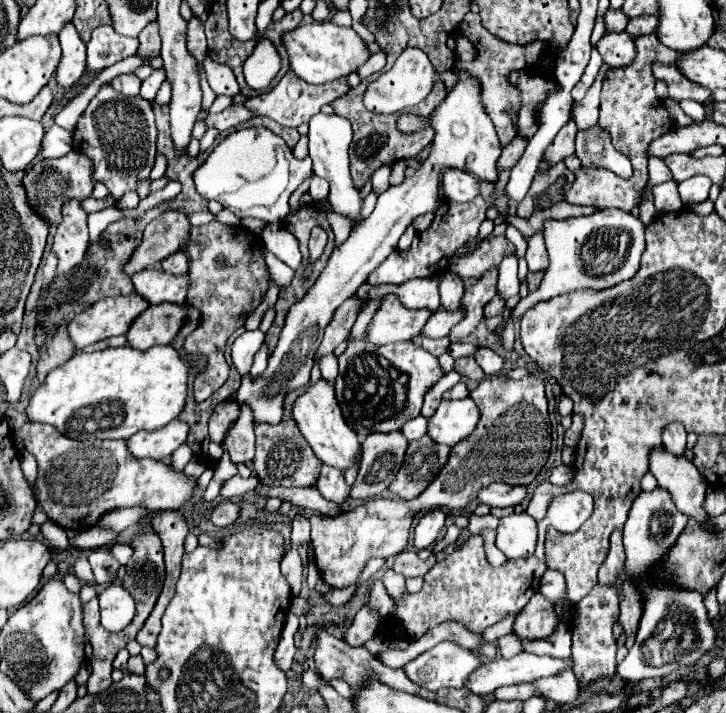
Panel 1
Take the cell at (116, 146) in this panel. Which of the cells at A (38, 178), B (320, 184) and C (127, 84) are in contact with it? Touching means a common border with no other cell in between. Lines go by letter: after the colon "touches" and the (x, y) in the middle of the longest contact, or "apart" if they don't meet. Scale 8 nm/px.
A: touches (90, 160)
B: apart
C: touches (122, 92)

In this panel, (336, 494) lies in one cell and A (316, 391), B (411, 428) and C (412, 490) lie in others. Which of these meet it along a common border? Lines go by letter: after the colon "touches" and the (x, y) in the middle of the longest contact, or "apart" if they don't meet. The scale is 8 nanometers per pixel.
A: touches (333, 467)
B: apart
C: apart

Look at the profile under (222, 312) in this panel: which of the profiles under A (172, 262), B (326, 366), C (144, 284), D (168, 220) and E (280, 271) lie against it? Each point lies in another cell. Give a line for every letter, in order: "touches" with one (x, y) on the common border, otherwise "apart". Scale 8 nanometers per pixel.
A: touches (187, 259)
B: apart
C: touches (187, 288)
D: touches (189, 238)
E: touches (264, 261)

